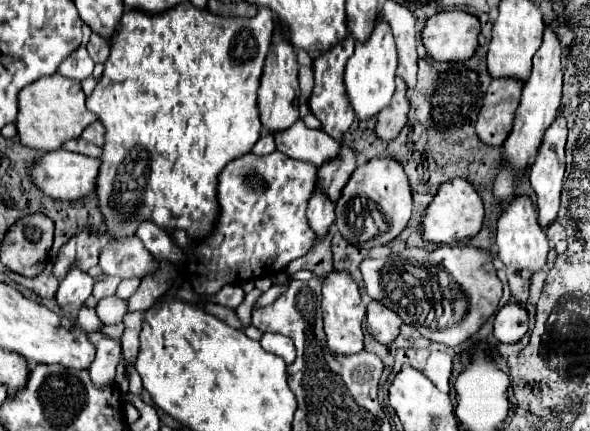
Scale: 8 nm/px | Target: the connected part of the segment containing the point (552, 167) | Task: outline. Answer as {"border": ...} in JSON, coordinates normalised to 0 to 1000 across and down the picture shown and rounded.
{"border":[[[947,260],[937,288],[924,302],[920,329],[910,348],[907,376],[897,390],[897,413],[900,432],[910,450],[910,497],[914,497],[914,520],[931,524],[947,492],[947,455],[951,455],[951,432],[954,432],[954,404],[958,404],[958,329],[961,329],[961,278]]]}

